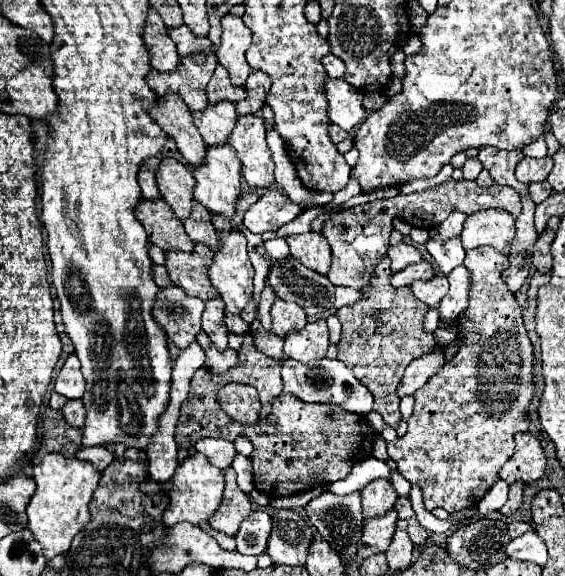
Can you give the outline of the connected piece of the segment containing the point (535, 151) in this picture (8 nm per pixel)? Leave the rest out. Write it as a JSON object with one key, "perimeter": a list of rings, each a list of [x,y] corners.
{"perimeter":[[[538,137],[536,141],[528,143],[522,151],[526,153],[526,157],[544,157],[548,153],[546,151],[546,143],[544,143],[544,137]]]}

